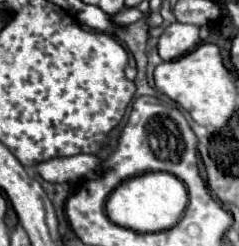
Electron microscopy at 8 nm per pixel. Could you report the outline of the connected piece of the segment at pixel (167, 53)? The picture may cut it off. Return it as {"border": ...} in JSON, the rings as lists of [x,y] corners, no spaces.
{"border":[[[173,23],[159,37],[157,49],[159,49],[159,57],[163,61],[173,61],[173,59],[189,53],[191,49],[195,49],[199,43],[201,43],[199,27]]]}

